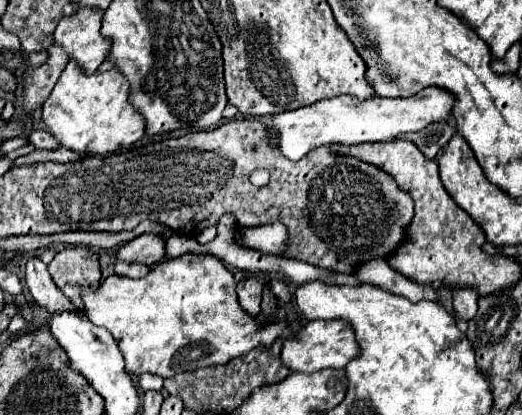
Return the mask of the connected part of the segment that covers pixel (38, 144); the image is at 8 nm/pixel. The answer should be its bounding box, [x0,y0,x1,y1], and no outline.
[29,130,59,150]

